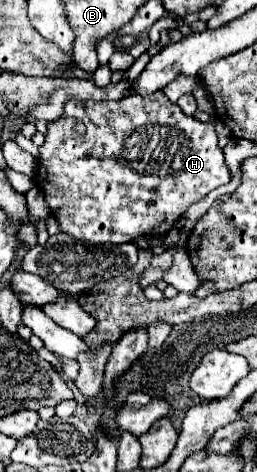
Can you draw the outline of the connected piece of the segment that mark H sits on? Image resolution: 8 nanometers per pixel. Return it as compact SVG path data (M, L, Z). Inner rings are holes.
M158 90L150 96L126 96L116 102L102 100L94 104L90 100L90 104L82 104L68 100L66 112L54 124L48 124L46 142L40 146L36 180L60 232L94 244L124 244L140 236L162 236L172 230L188 206L226 184L230 172L214 126L186 116Z

